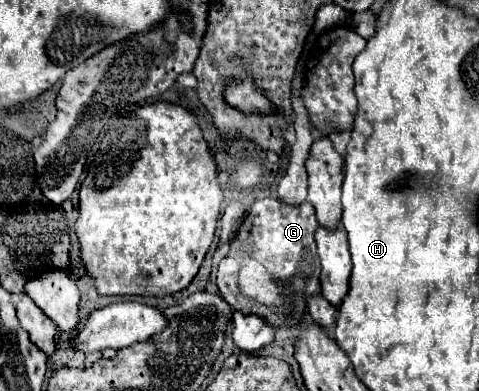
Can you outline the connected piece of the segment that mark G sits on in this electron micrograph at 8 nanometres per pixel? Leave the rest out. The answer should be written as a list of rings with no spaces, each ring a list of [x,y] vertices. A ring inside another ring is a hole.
[[[280,201],[254,205],[238,229],[236,239],[230,243],[228,257],[220,261],[216,279],[220,295],[244,315],[256,313],[276,327],[296,327],[306,315],[304,301],[294,301],[294,307],[290,307],[286,315],[278,315],[276,309],[286,303],[284,293],[292,293],[288,287],[292,287],[300,297],[318,293],[320,259],[314,243],[314,233],[318,227],[320,225],[316,221],[314,209],[308,201],[298,207],[290,207]],[[282,275],[288,277],[282,285],[278,285],[278,279],[282,279]]]

